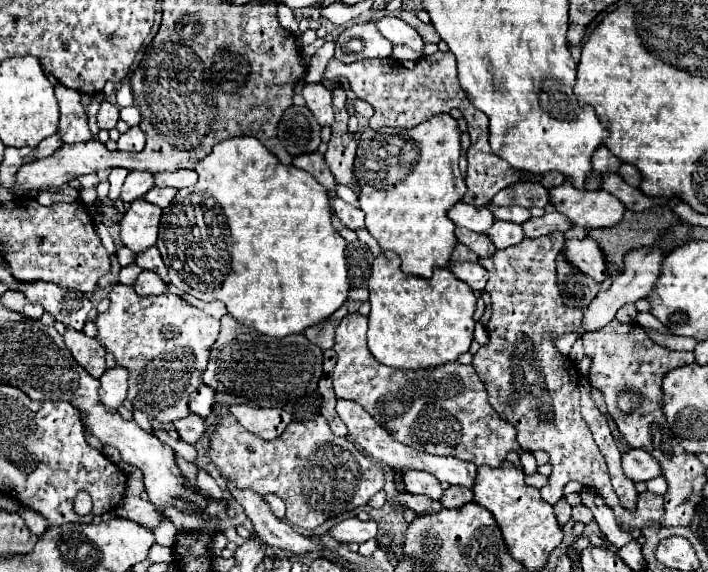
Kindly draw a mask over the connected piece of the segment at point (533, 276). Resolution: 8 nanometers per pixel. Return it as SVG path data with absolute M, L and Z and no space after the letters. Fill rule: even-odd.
M560 232L524 238L520 244L480 260L490 274L486 292L492 298L492 316L486 324L488 344L474 354L472 366L488 390L492 408L516 428L520 448L548 452L552 474L548 484L540 490L548 504L553 506L563 496L565 480L578 480L602 496L606 506L616 514L622 532L642 530L650 522L660 524L664 498L646 490L638 494L634 510L626 510L618 502L604 456L580 414L578 370L574 362L556 348L556 338L578 330L578 326L582 326L582 314L586 314L582 308L566 306L556 286L554 262L562 250L562 240L564 236Z

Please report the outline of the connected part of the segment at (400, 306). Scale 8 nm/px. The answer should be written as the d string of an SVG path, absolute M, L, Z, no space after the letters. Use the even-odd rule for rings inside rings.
M380 252L372 264L372 276L368 280L370 290L370 314L368 314L368 350L372 356L392 368L430 368L458 360L460 354L468 352L474 334L474 292L448 268L436 268L432 278L408 276L400 270L400 258L394 252Z

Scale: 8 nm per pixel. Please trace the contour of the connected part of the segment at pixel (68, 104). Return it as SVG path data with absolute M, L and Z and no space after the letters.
M58 83L55 86L55 97L60 111L58 130L62 136L62 142L76 144L76 142L88 142L92 138L92 132L88 128L88 116L80 102L81 94L76 90L70 90Z

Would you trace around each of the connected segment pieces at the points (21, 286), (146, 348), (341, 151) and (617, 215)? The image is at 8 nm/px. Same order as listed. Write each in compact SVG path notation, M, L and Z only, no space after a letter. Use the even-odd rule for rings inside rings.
M10 280L6 284L10 290L18 290L26 296L30 304L44 306L46 312L50 312L58 322L62 322L68 328L82 330L84 322L88 318L88 312L92 308L86 294L78 290L70 290L64 286L56 286L54 282L16 282Z
M114 284L108 296L110 308L94 320L98 328L96 340L114 354L118 366L128 370L128 400L136 410L160 424L186 418L190 414L190 394L204 384L202 374L220 322L170 292L140 296L132 286Z
M336 88L332 92L334 96L334 122L332 122L332 138L328 142L328 150L324 154L328 168L336 176L336 182L346 184L350 188L358 188L356 176L354 176L354 158L356 158L356 136L348 132L348 110L346 110L346 92L342 88Z
M568 180L562 186L550 190L550 202L556 206L558 212L562 212L566 218L582 228L614 226L626 212L626 206L622 206L622 202L614 198L614 194L606 190L582 192Z

